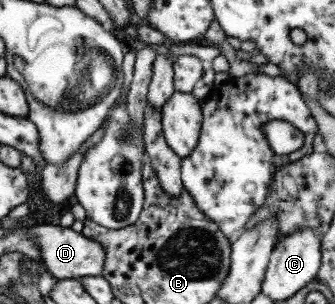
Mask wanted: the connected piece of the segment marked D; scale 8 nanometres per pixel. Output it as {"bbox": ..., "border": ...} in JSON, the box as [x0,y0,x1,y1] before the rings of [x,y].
{"bbox":[33,223,105,280],"border":[[[42,223],[33,229],[37,236],[34,243],[38,245],[40,262],[54,279],[77,280],[87,276],[99,276],[104,264],[105,252],[95,239],[85,238],[70,228],[55,224]]]}

